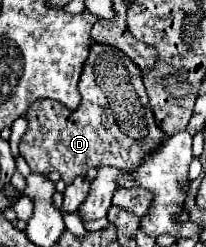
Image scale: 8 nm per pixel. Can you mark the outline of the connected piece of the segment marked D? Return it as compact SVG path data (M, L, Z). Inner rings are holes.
M93 45L89 51L89 57L85 61L81 79L79 79L79 93L81 93L81 105L75 111L69 111L63 103L51 101L51 99L39 99L35 101L29 111L25 113L29 119L27 133L23 135L19 143L19 153L29 163L31 171L39 173L51 173L59 171L61 179L69 185L77 175L85 175L89 167L117 167L117 169L135 169L141 159L157 147L165 135L159 131L153 111L147 101L147 93L141 79L141 69L119 49L105 47L105 45ZM123 117L123 129L117 123L117 119Z

